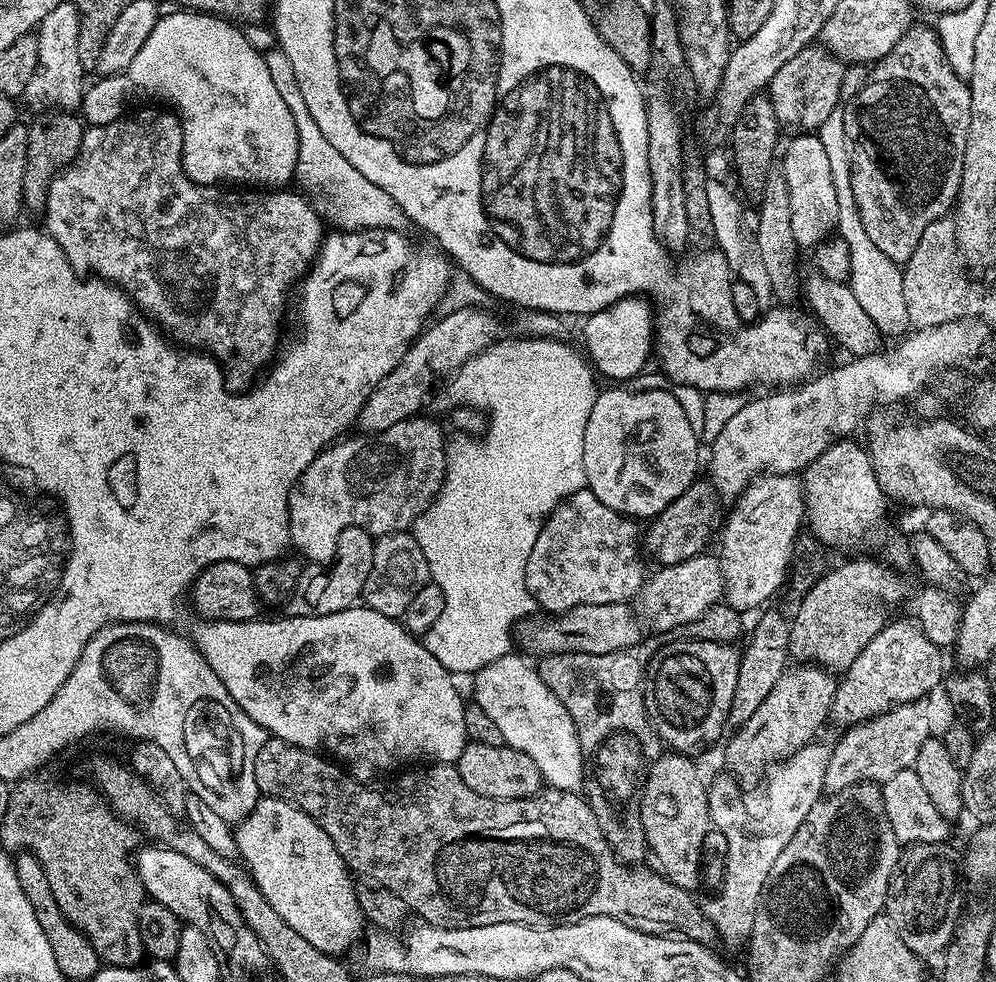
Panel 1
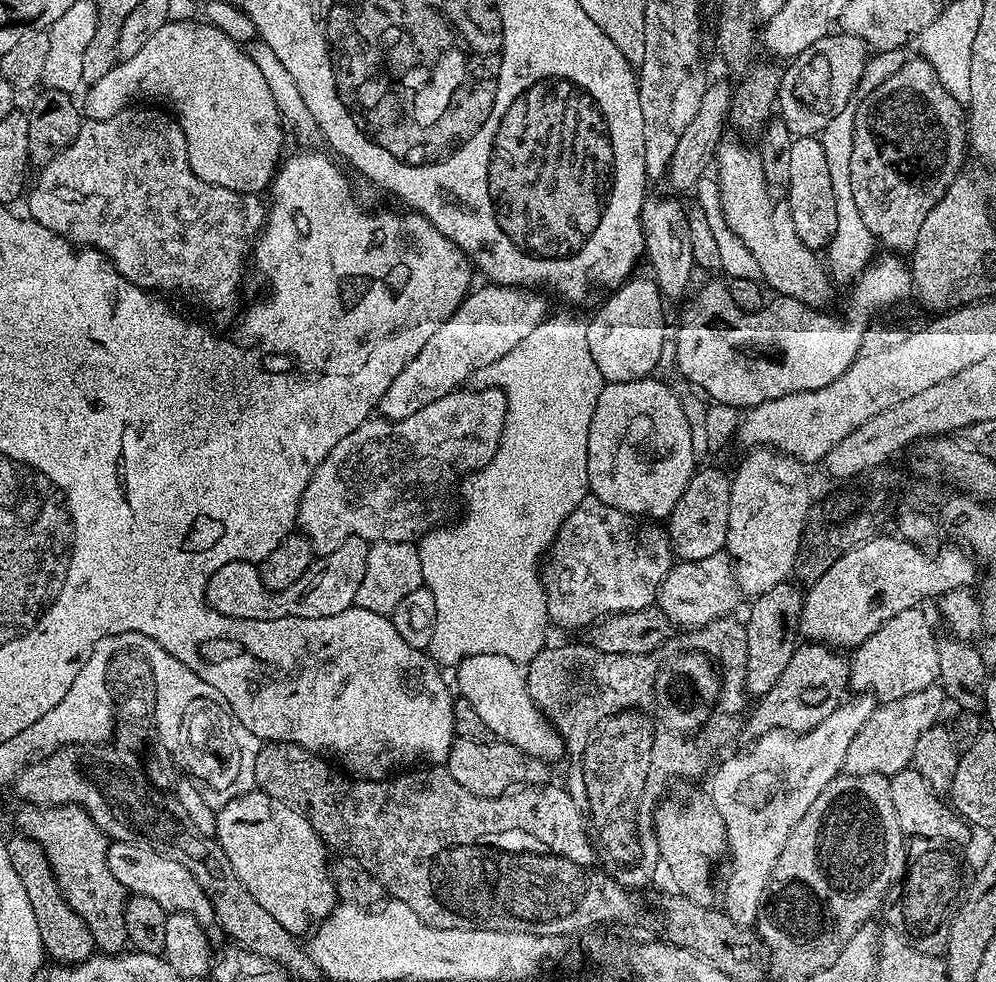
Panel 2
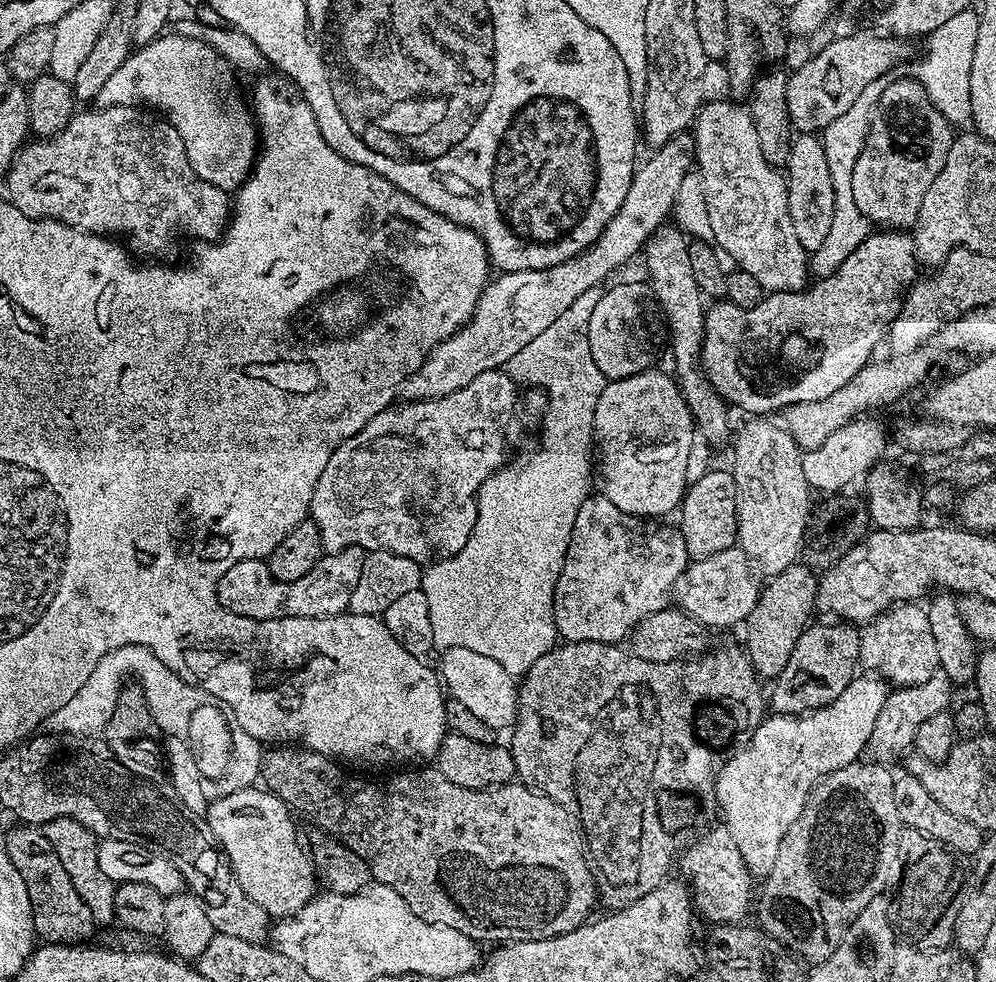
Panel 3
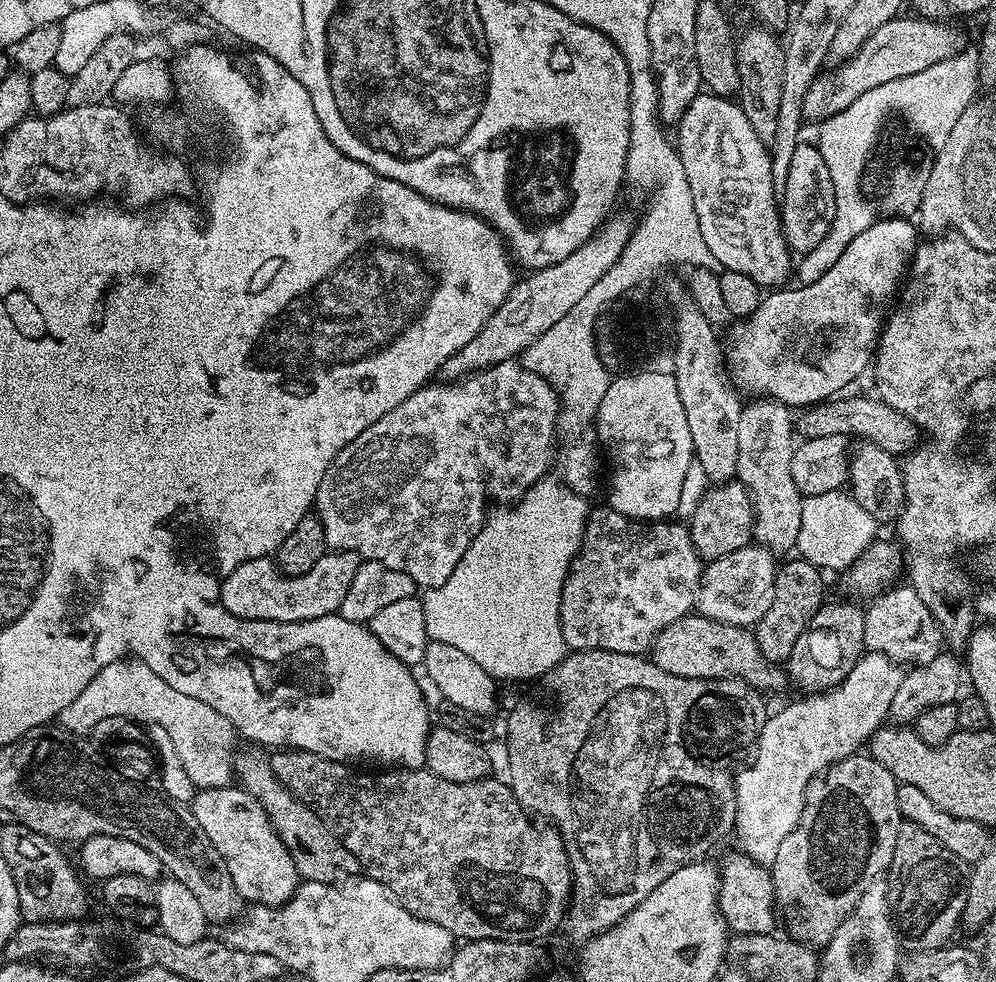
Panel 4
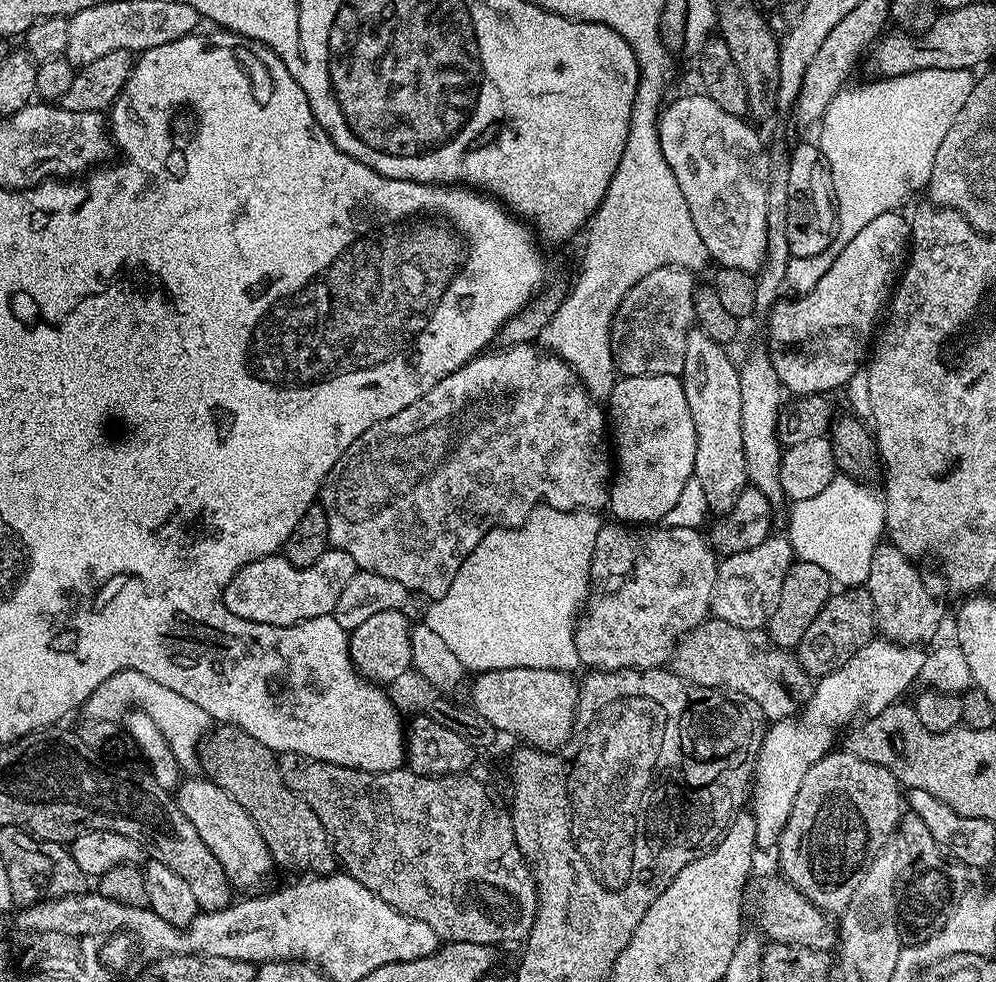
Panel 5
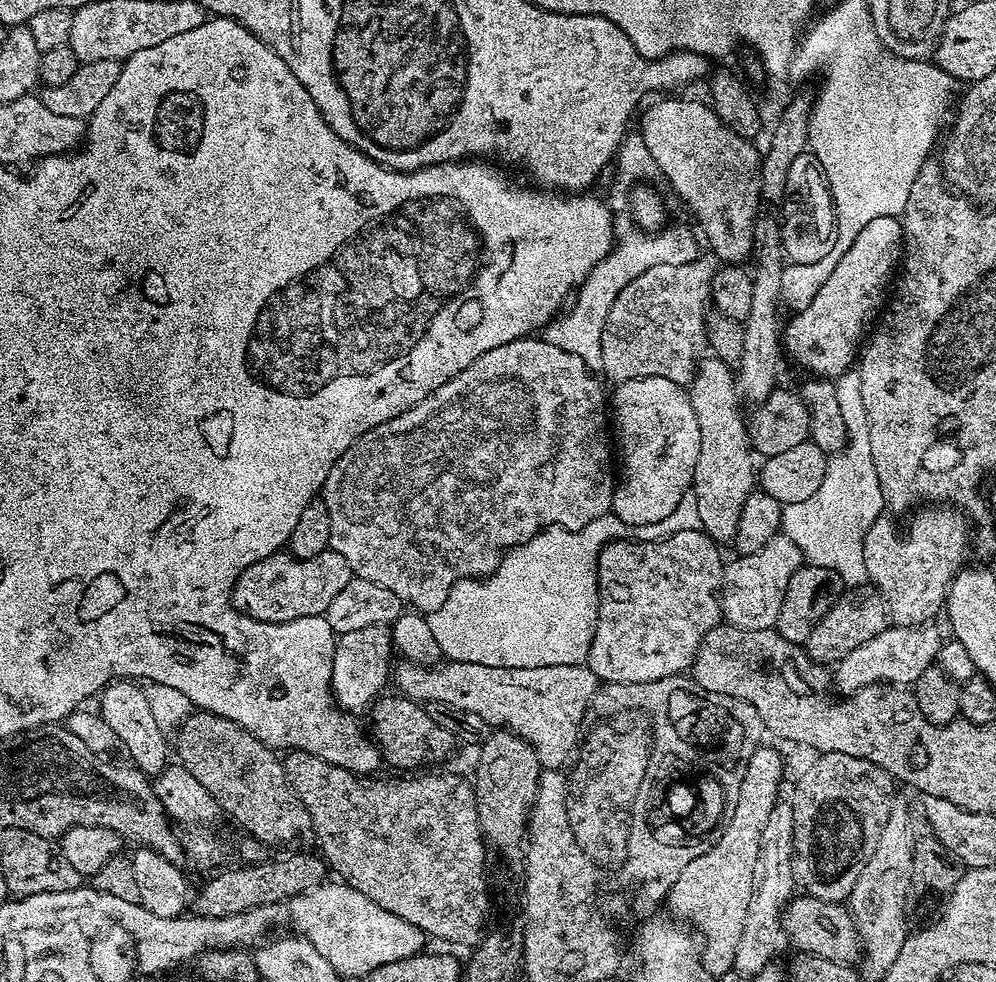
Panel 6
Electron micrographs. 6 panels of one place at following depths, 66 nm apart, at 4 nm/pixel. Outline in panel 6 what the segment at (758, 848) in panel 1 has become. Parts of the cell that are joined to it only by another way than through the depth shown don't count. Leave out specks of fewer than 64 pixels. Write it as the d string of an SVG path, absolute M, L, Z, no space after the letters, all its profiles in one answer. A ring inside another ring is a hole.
M917 626L914 628L885 627L870 642L862 642L858 650L850 650L846 658L835 665L837 693L851 694L871 684L889 686L912 686L927 668L937 663L940 655L942 635L936 626Z

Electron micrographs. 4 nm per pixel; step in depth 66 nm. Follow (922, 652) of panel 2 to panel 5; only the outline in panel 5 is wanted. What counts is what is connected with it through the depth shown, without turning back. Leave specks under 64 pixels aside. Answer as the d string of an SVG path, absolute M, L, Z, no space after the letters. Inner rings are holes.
M881 542L876 546L876 553L870 562L870 574L866 585L868 593L874 598L876 627L879 635L896 644L927 645L927 640L937 639L936 631L940 628L940 619L944 612L940 604L928 593L920 572L913 561L903 556L891 542Z

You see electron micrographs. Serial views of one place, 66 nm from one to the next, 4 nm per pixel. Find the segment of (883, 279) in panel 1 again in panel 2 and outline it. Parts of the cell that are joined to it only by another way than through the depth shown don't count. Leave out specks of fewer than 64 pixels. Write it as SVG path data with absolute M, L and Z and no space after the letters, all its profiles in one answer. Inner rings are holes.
M845 110L838 113L833 120L819 133L818 139L822 150L826 150L826 166L830 166L830 182L834 186L834 202L836 203L836 229L826 249L826 271L837 285L847 285L856 279L873 259L874 241L870 230L866 230L866 222L862 222L862 214L858 214L858 206L854 206L854 194L850 186L850 150L852 149L853 113Z

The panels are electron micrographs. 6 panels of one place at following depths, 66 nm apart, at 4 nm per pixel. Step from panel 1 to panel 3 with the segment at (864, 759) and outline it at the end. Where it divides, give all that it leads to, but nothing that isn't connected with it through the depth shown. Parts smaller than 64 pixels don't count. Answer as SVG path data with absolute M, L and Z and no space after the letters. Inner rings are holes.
M937 674L921 684L889 691L882 711L878 714L878 722L874 722L874 730L868 738L867 755L872 755L869 757L876 762L892 762L888 760L896 760L900 755L903 757L913 747L918 726L926 722L926 718L949 707L952 688L954 688L953 681L945 678L943 674Z

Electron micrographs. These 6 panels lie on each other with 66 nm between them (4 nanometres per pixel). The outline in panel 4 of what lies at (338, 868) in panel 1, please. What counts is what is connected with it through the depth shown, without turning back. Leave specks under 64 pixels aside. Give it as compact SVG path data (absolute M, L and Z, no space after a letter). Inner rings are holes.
M239 786L206 788L197 791L190 807L194 818L198 818L198 826L206 830L206 838L210 838L214 850L226 862L241 901L276 908L296 895L302 881L296 875L294 862L266 810L249 792Z

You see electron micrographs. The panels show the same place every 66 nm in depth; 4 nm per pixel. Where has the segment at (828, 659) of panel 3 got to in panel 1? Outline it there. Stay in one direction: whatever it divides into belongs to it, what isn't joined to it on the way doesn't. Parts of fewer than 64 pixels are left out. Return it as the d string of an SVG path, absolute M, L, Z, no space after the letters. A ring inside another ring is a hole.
M796 662L785 668L778 682L774 682L774 690L770 690L770 694L762 701L762 706L758 706L758 710L750 714L750 719L733 731L736 733L729 738L728 749L724 752L729 766L736 772L763 773L766 766L771 765L777 758L793 756L799 748L813 743L817 739L816 731L824 723L829 723L837 683L837 677L829 669L822 668L815 662Z

